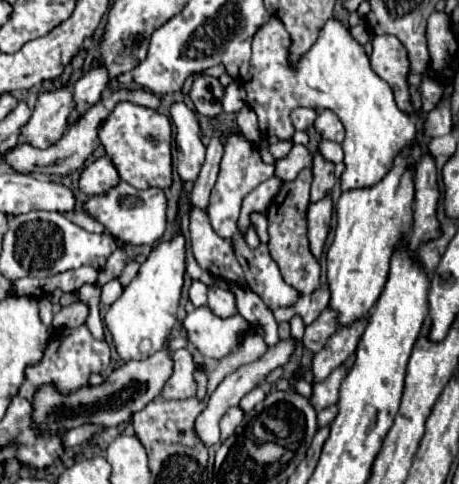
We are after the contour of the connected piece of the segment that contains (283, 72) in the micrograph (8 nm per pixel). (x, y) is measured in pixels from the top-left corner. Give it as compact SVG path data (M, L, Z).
M271 17L253 37L253 55L249 75L241 79L247 91L247 103L257 113L263 135L291 139L295 129L289 113L295 107L331 109L345 127L343 153L345 171L341 191L365 189L377 185L391 169L395 157L417 143L417 123L395 105L391 87L371 69L363 47L349 35L347 27L329 19L319 31L315 45L301 57L295 69L289 69L287 51L291 39L283 23Z

